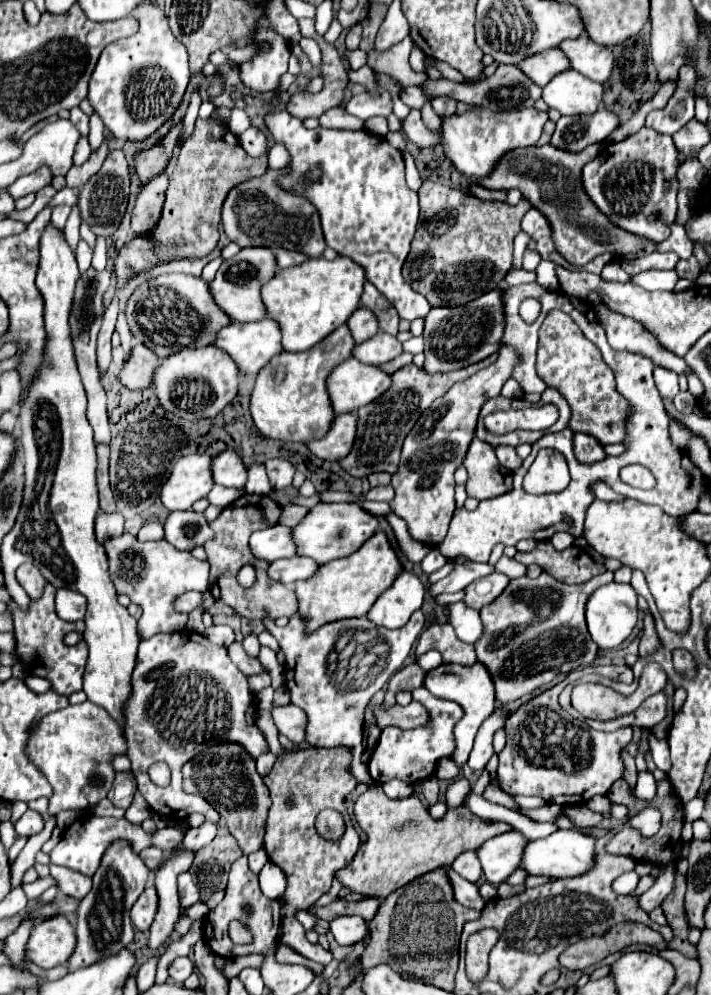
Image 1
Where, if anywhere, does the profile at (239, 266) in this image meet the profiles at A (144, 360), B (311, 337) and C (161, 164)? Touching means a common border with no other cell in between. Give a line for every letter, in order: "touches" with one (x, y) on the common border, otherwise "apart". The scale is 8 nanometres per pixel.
A: apart
B: touches (261, 294)
C: apart

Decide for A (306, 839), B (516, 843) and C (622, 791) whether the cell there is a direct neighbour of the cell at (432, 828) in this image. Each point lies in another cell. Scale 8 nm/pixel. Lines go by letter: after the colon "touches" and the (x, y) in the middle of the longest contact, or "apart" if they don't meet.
A: touches (348, 863)
B: touches (492, 837)
C: apart

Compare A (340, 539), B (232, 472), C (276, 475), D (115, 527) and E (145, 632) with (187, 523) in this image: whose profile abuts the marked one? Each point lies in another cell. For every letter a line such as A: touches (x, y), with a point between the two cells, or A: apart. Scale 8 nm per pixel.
A: apart
B: apart
C: apart
D: apart
E: touches (175, 547)

